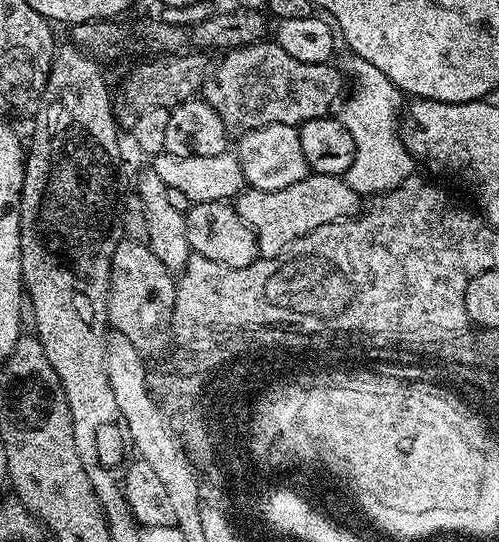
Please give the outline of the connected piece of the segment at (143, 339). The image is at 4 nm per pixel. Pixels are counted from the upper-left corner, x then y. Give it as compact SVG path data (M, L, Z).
M122 239L119 247L115 247L115 255L111 257L111 283L109 284L109 320L108 324L118 333L122 333L127 340L143 355L157 353L160 349L169 349L171 345L171 326L173 324L173 301L177 298L177 287L174 274L163 263L159 263L159 255L155 255L143 241L131 241Z

